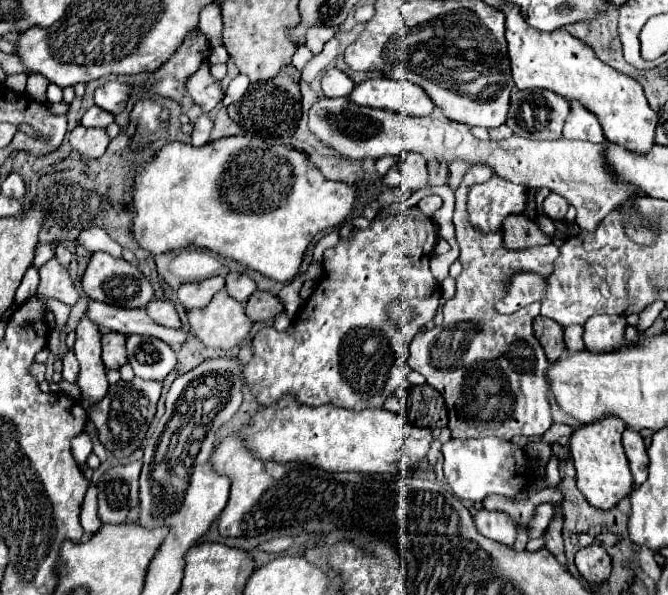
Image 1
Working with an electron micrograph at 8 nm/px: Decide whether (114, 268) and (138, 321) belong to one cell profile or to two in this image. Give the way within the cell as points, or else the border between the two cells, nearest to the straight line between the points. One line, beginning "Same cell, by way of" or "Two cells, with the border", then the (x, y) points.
Two cells, with the border (90, 300), (106, 302), (107, 304), (111, 304), (111, 306), (119, 306), (119, 308), (144, 308)

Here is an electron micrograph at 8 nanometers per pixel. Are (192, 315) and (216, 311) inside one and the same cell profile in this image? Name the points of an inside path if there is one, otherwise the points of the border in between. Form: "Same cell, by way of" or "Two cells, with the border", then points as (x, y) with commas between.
Same cell, by way of (206, 320)

